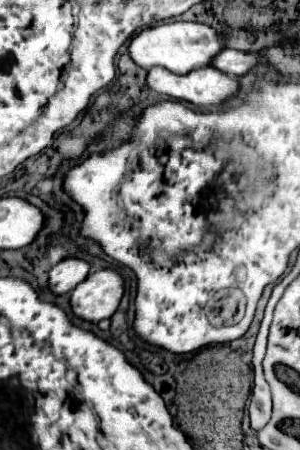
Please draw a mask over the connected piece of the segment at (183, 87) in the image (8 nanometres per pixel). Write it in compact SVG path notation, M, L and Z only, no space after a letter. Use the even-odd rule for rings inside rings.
M152 67L148 69L146 83L156 93L194 103L198 107L218 105L222 99L232 97L238 91L238 83L234 79L212 67L202 67L188 75L176 75L168 69Z

